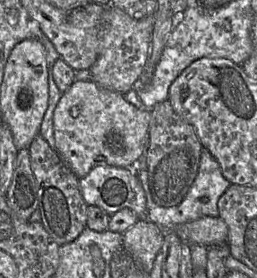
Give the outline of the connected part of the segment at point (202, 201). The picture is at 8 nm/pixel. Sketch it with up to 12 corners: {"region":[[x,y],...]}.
{"region":[[207,150],[184,200],[161,207],[148,184],[145,154],[134,170],[146,197],[145,220],[164,231],[219,217],[230,187]]}

